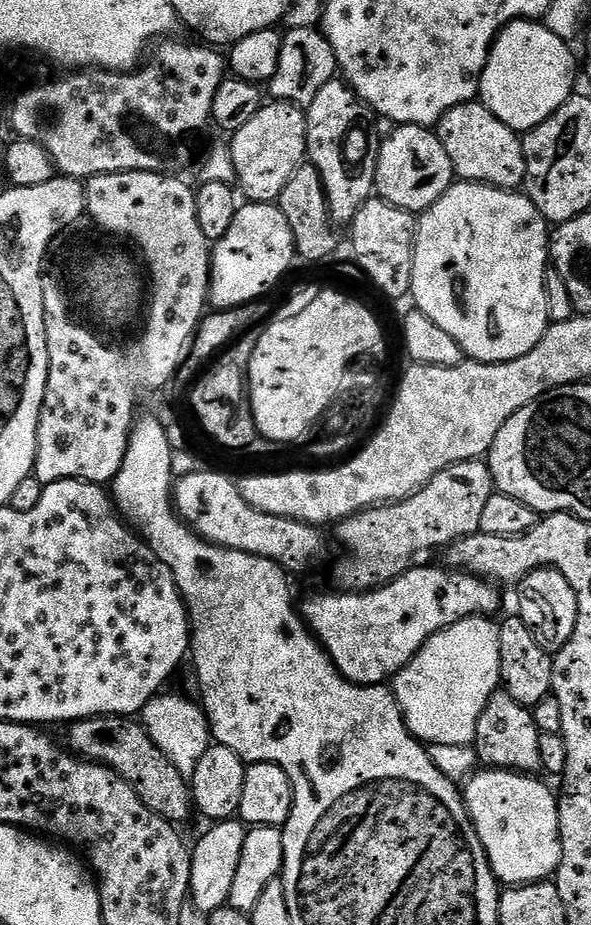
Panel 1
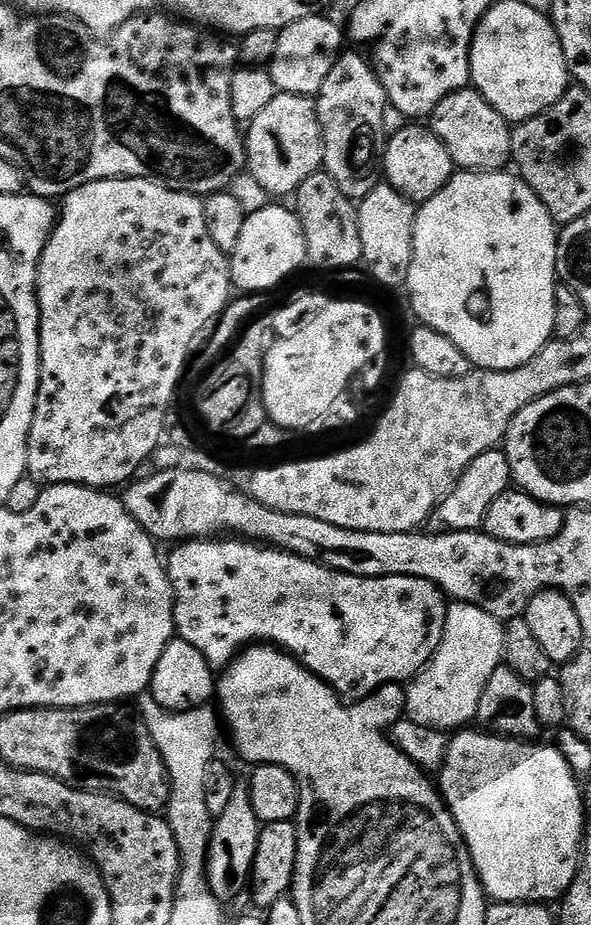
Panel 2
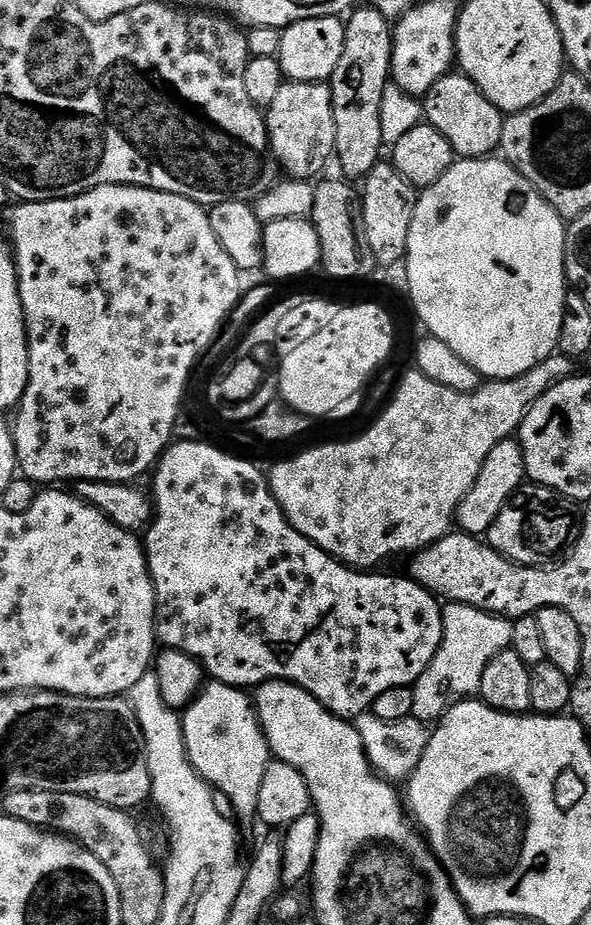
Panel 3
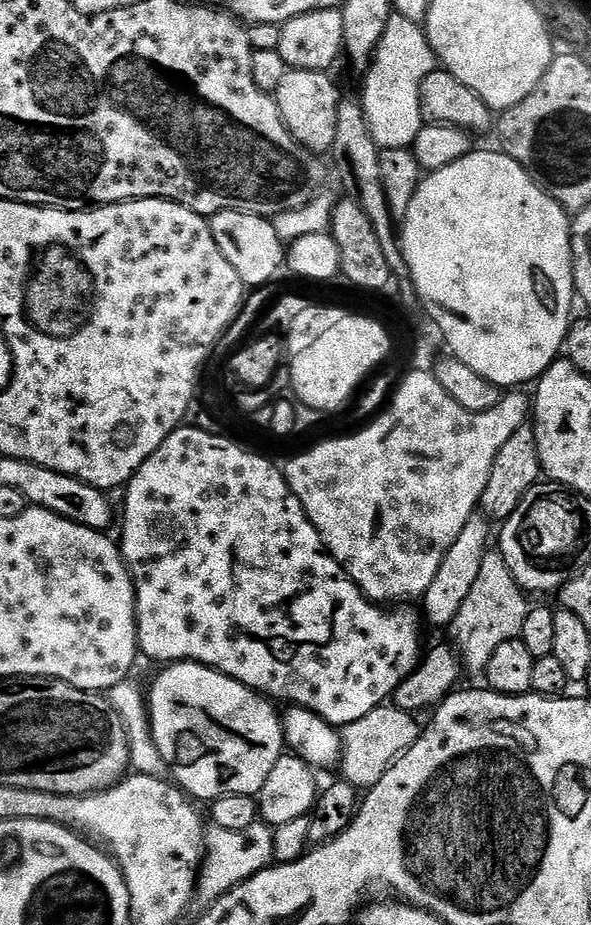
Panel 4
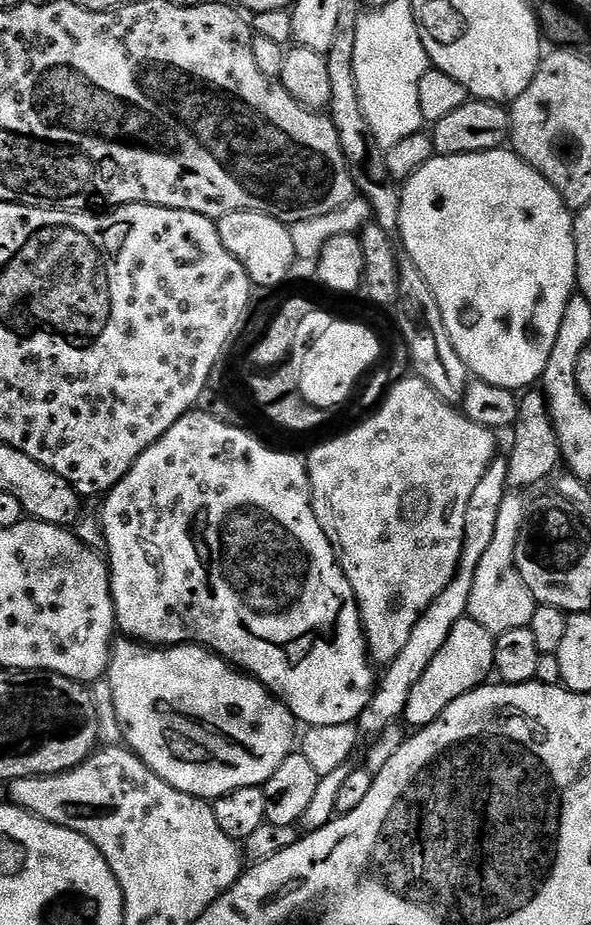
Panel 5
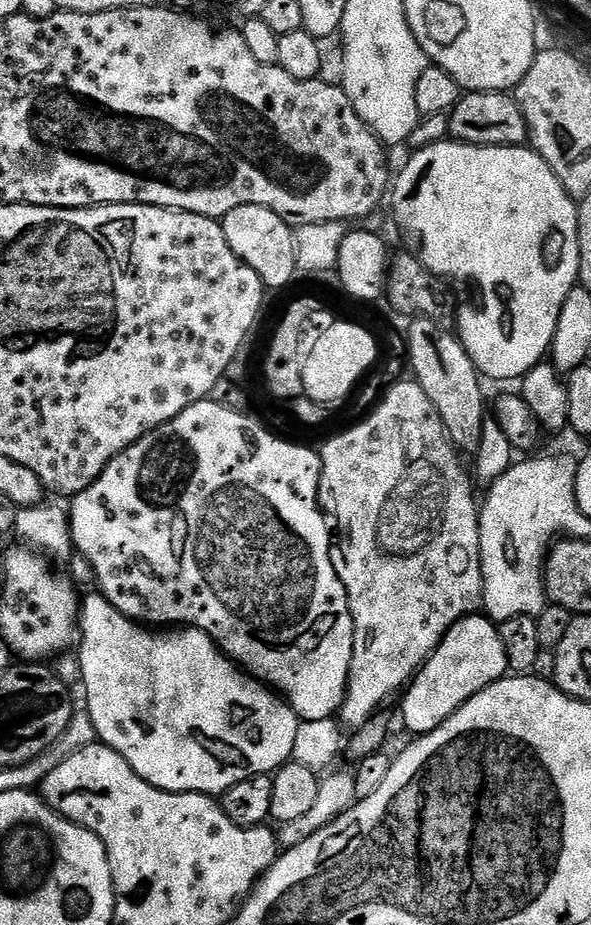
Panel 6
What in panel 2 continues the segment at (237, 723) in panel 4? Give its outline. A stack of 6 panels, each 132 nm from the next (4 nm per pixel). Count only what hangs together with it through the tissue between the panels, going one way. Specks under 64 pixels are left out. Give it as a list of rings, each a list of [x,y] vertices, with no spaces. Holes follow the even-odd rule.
[[[237,786],[230,798],[230,806],[226,806],[221,816],[215,817],[208,847],[210,890],[214,890],[214,898],[218,898],[221,905],[228,906],[231,900],[238,899],[243,892],[245,895],[252,879],[254,854],[258,854],[261,827],[259,818],[254,814],[247,787]]]

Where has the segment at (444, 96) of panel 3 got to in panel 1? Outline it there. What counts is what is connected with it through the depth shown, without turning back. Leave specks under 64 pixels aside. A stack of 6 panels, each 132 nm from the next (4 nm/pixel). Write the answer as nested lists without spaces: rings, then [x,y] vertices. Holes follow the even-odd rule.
[[[473,102],[454,106],[454,110],[447,112],[435,125],[434,131],[450,158],[453,173],[461,181],[509,190],[523,185],[526,178],[523,139],[510,130],[510,126],[494,118],[485,104]]]

